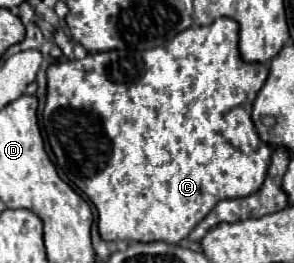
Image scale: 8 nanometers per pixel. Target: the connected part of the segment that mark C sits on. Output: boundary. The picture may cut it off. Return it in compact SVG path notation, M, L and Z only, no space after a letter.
M217 18L209 26L197 26L187 28L179 32L173 40L169 40L163 46L143 50L143 52L97 52L87 54L83 60L67 60L57 62L47 68L47 104L43 110L43 126L47 140L51 144L51 150L57 158L57 166L63 170L63 174L95 204L97 208L97 226L103 240L127 240L127 242L155 242L163 240L167 244L179 244L189 236L189 232L215 208L217 202L225 198L243 198L255 194L267 174L269 162L271 162L271 146L263 144L255 132L253 120L251 120L251 104L255 96L259 94L259 88L263 86L263 80L267 80L267 66L265 64L247 64L241 60L237 50L237 22L231 18Z

